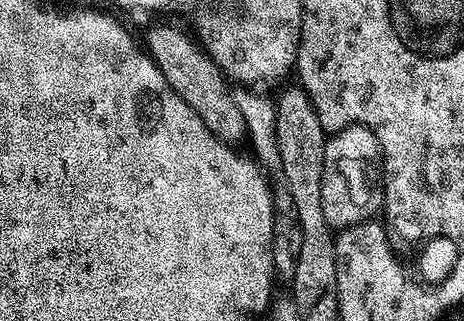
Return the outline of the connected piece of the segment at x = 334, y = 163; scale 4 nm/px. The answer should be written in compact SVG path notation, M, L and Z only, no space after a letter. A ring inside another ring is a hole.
M350 124L326 141L323 164L323 216L331 228L348 228L370 221L385 200L383 155L376 133L367 126Z

